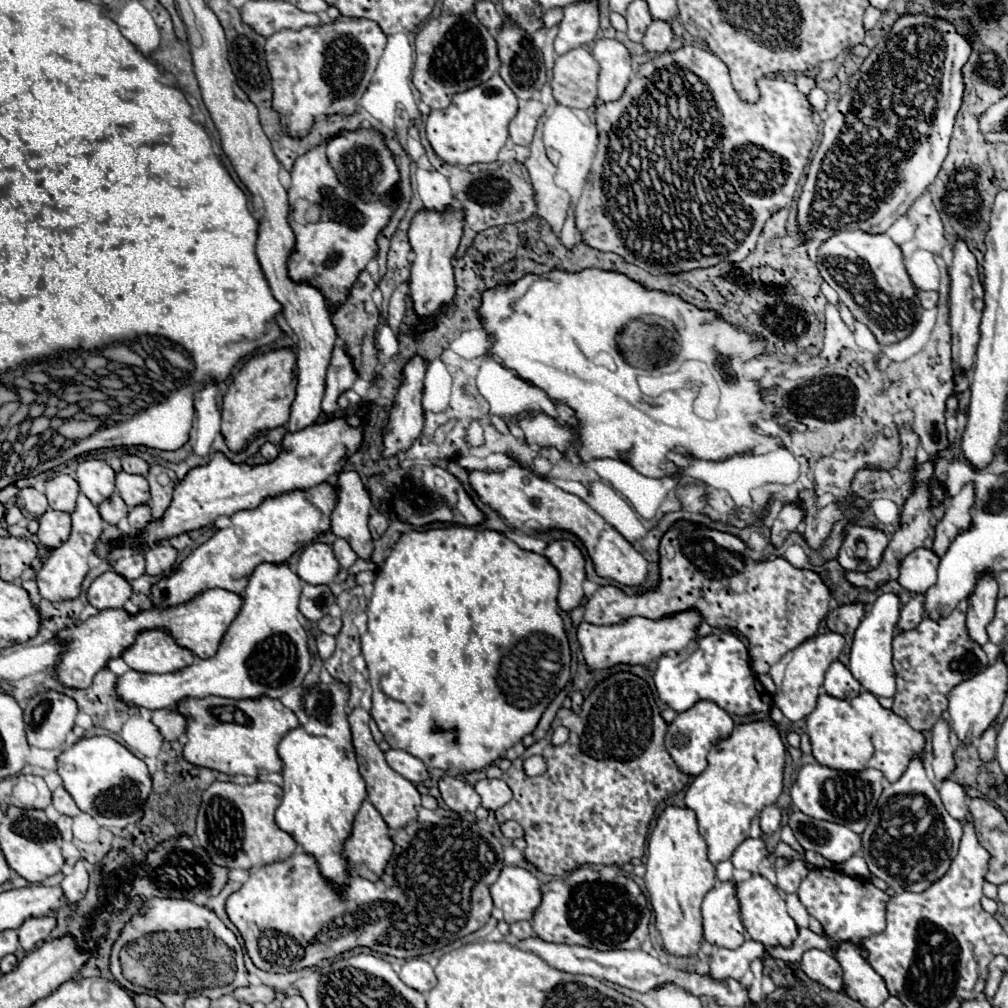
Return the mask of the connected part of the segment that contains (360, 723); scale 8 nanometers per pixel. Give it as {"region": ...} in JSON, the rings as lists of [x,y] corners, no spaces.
{"region":[[[358,706],[348,714],[348,722],[350,722],[350,730],[352,730],[352,744],[354,744],[354,752],[356,752],[358,770],[366,782],[366,790],[368,790],[368,796],[370,796],[370,802],[374,804],[374,808],[382,814],[382,818],[386,820],[386,824],[390,828],[402,828],[408,822],[416,820],[416,814],[420,810],[420,794],[412,782],[402,778],[398,772],[394,772],[386,764],[384,752],[378,748],[378,744],[374,742],[374,738],[370,734],[370,728],[368,728],[370,714]]]}

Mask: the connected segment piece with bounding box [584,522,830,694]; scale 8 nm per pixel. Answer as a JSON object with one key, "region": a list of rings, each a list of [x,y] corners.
{"region":[[[676,522],[660,542],[660,586],[652,592],[644,592],[640,596],[626,596],[614,586],[600,586],[596,594],[584,606],[584,622],[596,626],[620,624],[632,616],[644,616],[650,620],[660,620],[666,616],[674,616],[686,610],[698,610],[702,620],[714,628],[736,628],[750,642],[750,664],[756,672],[762,686],[774,694],[776,686],[770,678],[770,666],[776,664],[786,652],[800,646],[804,640],[812,638],[818,630],[820,620],[828,614],[830,590],[824,586],[822,578],[812,570],[798,570],[790,566],[784,558],[774,560],[754,560],[752,552],[732,534],[716,532],[710,528],[698,528],[690,522]]]}

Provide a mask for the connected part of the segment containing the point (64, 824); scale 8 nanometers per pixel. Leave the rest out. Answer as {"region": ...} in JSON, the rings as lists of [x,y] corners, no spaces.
{"region":[[[60,816],[56,820],[56,828],[64,840],[72,840],[72,818],[70,816]]]}

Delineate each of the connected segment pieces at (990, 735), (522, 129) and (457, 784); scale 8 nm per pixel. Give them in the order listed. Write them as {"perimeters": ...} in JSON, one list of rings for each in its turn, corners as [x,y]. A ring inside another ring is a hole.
{"perimeters":[[[[990,726],[978,740],[978,754],[982,762],[990,762],[994,760],[996,754],[996,736],[998,736],[998,728]]],[[[526,100],[520,104],[516,118],[510,122],[510,138],[514,144],[530,146],[538,118],[544,114],[544,106],[538,100]]],[[[444,776],[438,780],[438,788],[440,788],[440,796],[446,802],[446,806],[458,814],[474,812],[480,806],[478,792],[474,790],[474,786],[470,786],[462,778]]]]}

